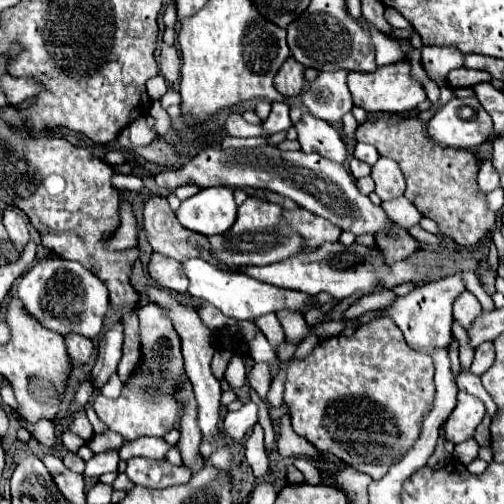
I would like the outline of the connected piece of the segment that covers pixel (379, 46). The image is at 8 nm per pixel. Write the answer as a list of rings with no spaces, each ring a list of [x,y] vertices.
[[[371,27],[371,35],[373,35],[375,51],[377,51],[377,65],[391,65],[395,61],[403,61],[403,53],[395,39],[379,33],[375,27]]]

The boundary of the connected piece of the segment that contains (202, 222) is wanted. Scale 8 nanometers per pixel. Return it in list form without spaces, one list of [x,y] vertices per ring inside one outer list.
[[[229,187],[201,189],[195,197],[181,201],[181,207],[177,209],[175,215],[179,223],[191,231],[203,235],[221,235],[235,223],[237,217],[233,189]]]

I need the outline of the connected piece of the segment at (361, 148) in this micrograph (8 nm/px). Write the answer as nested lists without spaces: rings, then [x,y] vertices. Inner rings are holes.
[[[357,143],[357,147],[355,147],[355,153],[353,153],[359,161],[365,161],[367,165],[375,165],[377,163],[377,159],[379,159],[379,153],[377,153],[377,149],[373,147],[373,145],[365,145],[365,143]]]

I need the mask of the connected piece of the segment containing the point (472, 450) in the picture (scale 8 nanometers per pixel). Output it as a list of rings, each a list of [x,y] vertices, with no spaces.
[[[469,439],[469,441],[463,441],[459,445],[455,445],[455,451],[453,451],[453,457],[457,461],[461,461],[463,465],[469,465],[473,459],[477,459],[477,451],[479,451],[479,445],[475,439]]]

